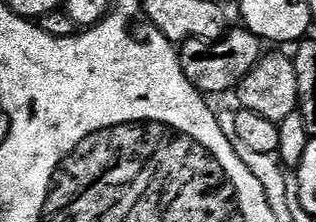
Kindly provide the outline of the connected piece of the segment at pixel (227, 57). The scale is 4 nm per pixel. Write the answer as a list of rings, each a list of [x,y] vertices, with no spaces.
[[[245,27],[227,30],[219,39],[188,39],[181,44],[178,60],[184,69],[184,77],[197,91],[207,97],[222,95],[225,91],[233,92],[243,77],[257,65],[264,54],[263,40],[258,39]]]

